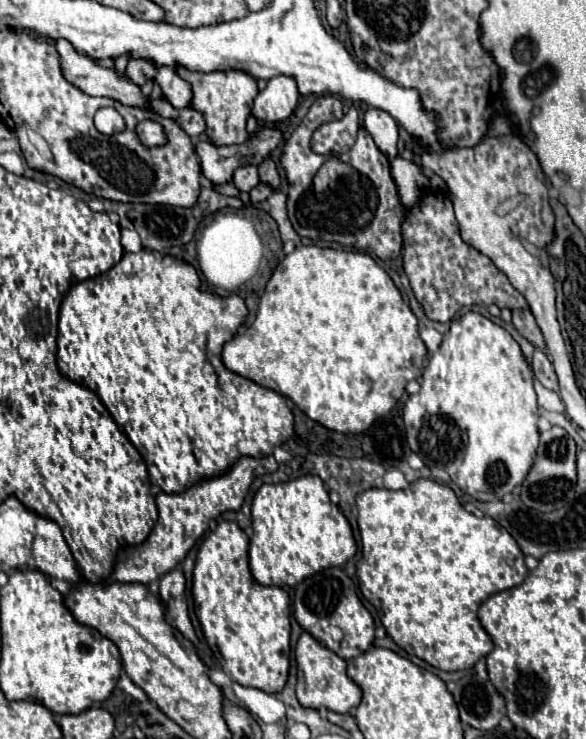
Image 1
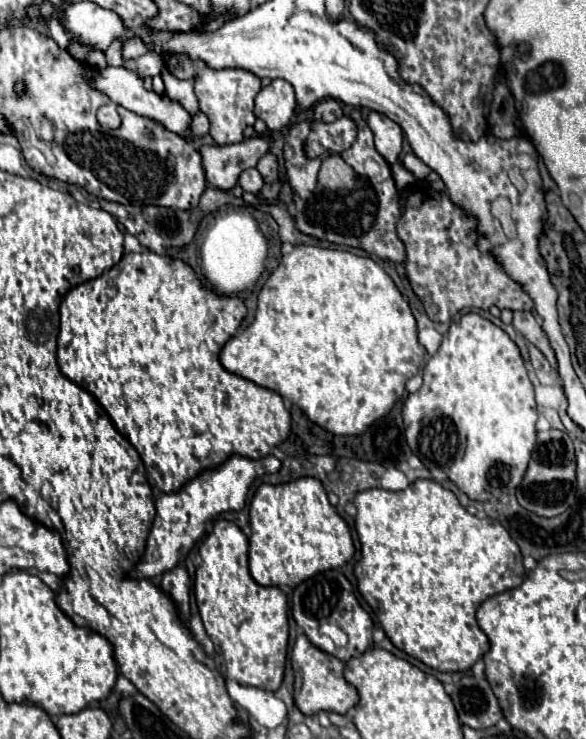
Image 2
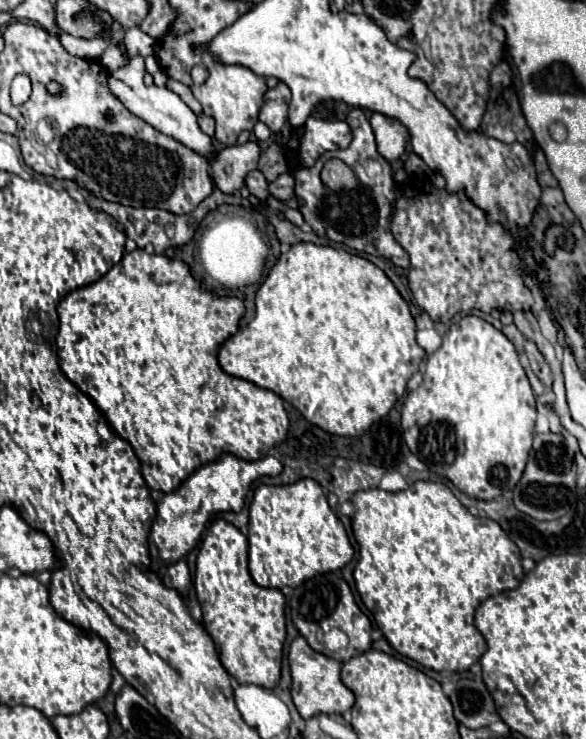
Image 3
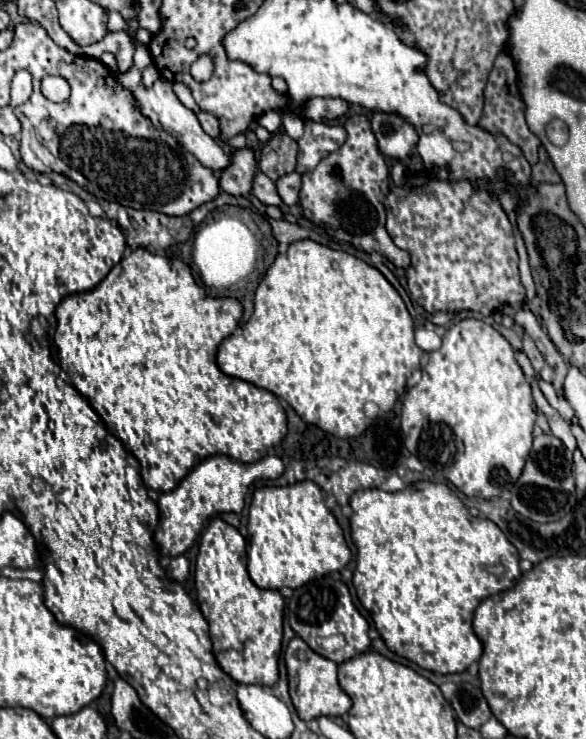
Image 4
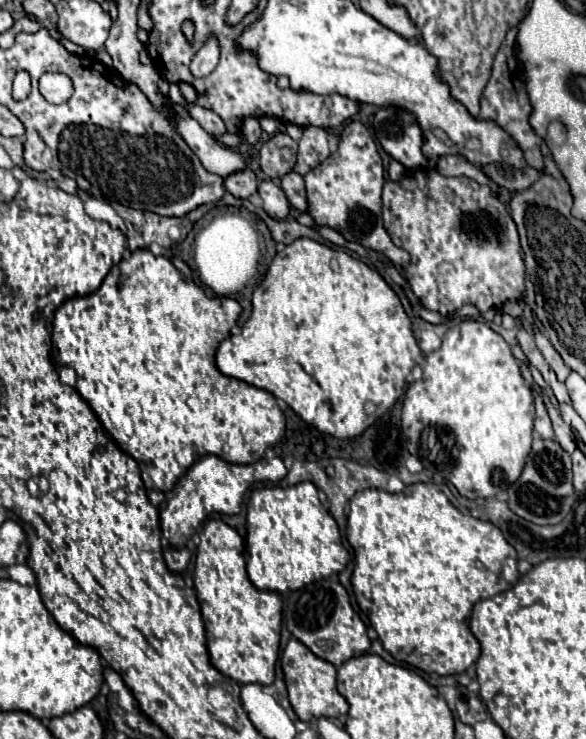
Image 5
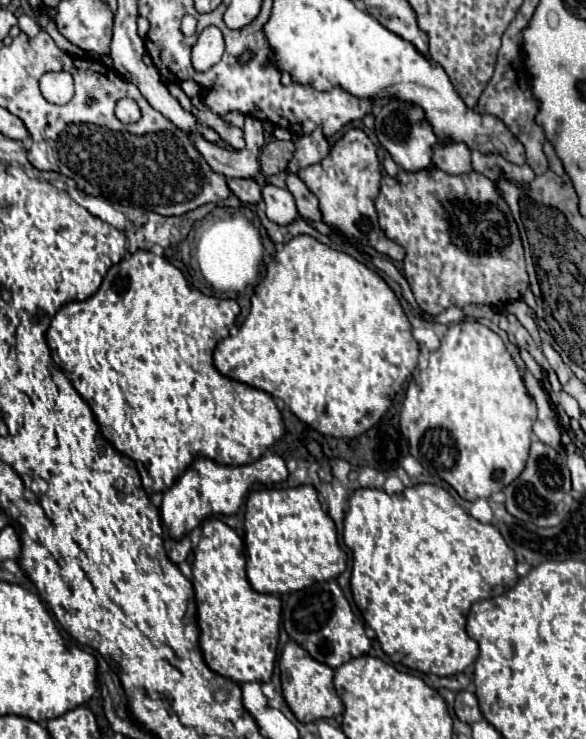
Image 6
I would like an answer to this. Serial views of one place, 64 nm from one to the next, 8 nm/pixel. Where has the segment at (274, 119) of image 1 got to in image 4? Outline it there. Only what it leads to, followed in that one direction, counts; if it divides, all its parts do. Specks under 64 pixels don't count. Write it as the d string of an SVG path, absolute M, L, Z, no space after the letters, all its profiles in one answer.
M268 110L264 112L260 118L258 118L258 124L262 124L268 132L278 132L280 126L282 126L282 110Z

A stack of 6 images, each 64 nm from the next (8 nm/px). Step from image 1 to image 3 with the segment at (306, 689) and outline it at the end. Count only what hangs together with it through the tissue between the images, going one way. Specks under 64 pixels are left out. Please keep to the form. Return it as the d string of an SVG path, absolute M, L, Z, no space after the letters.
M302 636L294 638L288 662L292 672L292 700L302 718L312 718L318 714L344 714L354 706L354 692L348 690L340 680L342 664L330 656L312 650Z

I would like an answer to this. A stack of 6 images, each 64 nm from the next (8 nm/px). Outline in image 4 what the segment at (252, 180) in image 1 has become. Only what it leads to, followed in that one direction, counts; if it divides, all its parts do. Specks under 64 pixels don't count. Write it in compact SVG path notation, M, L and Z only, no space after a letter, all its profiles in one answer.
M256 172L254 180L252 180L252 194L262 202L262 204L272 204L272 206L280 206L280 196L276 194L276 188L274 188L274 182L262 174L262 172Z

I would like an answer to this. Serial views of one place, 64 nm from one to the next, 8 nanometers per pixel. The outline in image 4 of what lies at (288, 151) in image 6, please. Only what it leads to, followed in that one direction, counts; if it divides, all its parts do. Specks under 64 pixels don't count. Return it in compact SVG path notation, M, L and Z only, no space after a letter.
M278 132L264 144L258 166L272 182L276 182L276 178L294 172L296 152L298 144L290 136Z

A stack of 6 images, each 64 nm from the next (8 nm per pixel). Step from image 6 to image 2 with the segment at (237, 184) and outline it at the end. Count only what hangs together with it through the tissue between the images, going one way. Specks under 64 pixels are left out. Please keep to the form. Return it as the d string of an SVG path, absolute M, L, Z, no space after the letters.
M258 134L230 146L200 146L206 180L220 190L230 190L236 186L240 170L254 168L272 144L272 136Z

